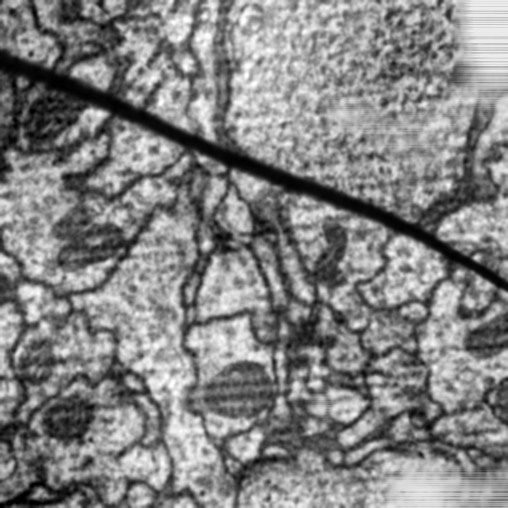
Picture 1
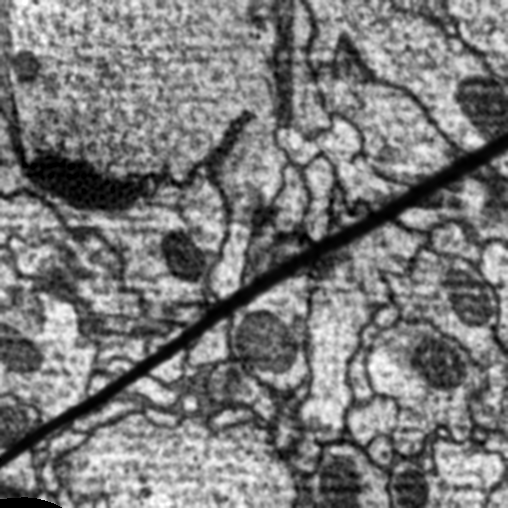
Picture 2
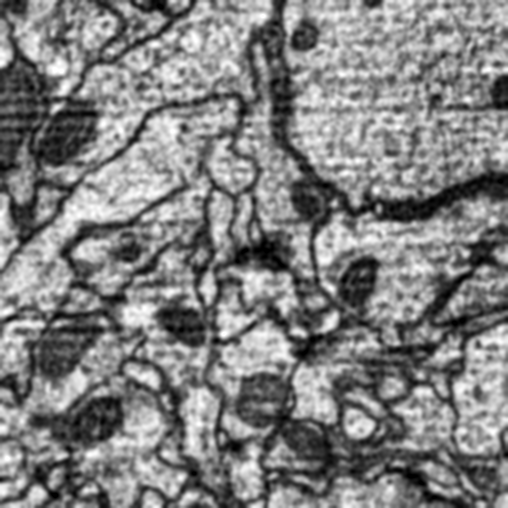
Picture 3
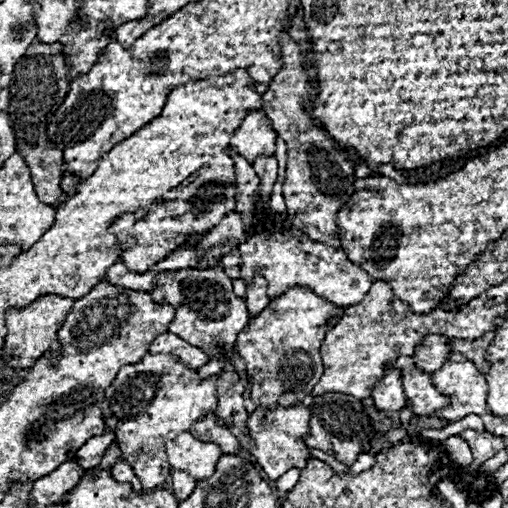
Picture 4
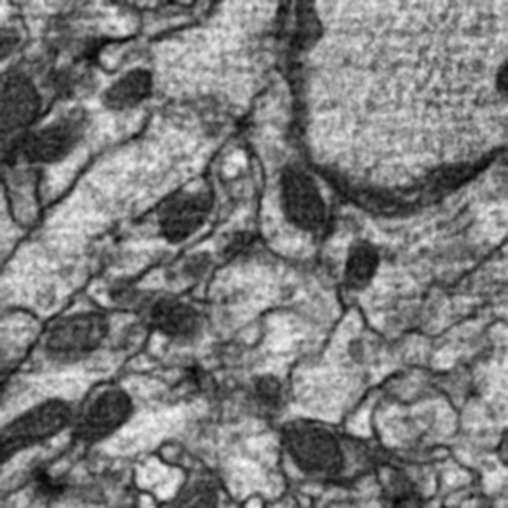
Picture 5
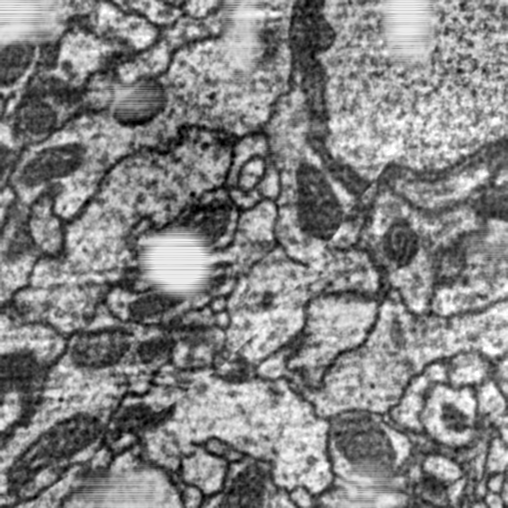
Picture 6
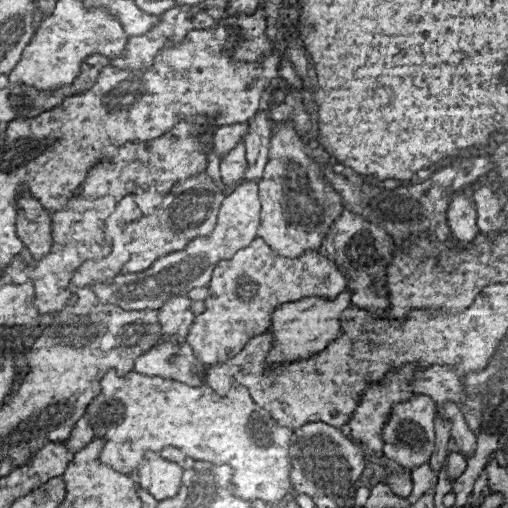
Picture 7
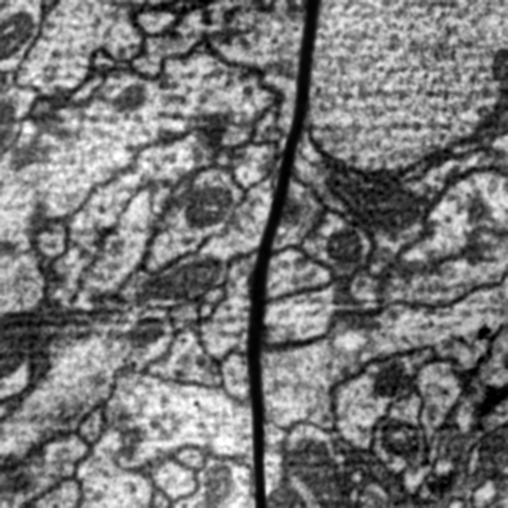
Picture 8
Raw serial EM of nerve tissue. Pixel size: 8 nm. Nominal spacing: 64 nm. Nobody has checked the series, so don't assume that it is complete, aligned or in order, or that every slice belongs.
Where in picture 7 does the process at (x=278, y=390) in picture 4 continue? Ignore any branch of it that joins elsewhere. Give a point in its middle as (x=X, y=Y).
(x=301, y=329)

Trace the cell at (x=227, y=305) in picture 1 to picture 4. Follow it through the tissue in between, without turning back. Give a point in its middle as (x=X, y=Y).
(x=257, y=299)

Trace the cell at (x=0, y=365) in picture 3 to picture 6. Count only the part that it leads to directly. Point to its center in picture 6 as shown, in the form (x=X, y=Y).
(x=45, y=345)

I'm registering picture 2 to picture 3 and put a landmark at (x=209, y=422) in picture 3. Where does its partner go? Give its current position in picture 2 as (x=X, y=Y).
(x=317, y=362)

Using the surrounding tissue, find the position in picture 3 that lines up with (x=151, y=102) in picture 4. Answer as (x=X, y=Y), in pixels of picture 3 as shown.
(x=130, y=123)

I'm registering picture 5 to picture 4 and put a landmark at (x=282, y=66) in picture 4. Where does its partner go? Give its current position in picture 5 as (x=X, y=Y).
(x=262, y=92)

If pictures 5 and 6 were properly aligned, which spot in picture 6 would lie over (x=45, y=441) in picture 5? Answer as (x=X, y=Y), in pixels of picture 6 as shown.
(x=71, y=457)

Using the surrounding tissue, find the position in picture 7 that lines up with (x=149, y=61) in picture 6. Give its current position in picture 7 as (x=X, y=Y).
(x=136, y=48)

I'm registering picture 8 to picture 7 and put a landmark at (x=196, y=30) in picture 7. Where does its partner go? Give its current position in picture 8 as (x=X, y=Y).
(x=207, y=31)

